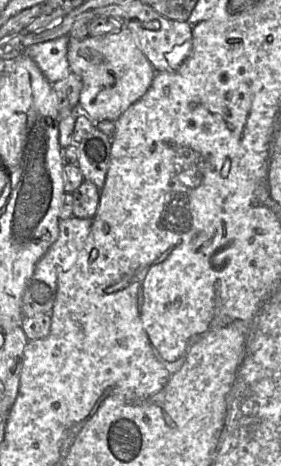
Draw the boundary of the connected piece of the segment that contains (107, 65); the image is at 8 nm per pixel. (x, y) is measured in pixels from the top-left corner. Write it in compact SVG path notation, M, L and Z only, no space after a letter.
M126 26L118 32L104 36L88 36L83 40L70 37L68 44L68 61L71 72L77 74L83 82L79 104L83 110L97 121L117 121L132 104L147 92L156 75L152 64L139 48L132 32Z

